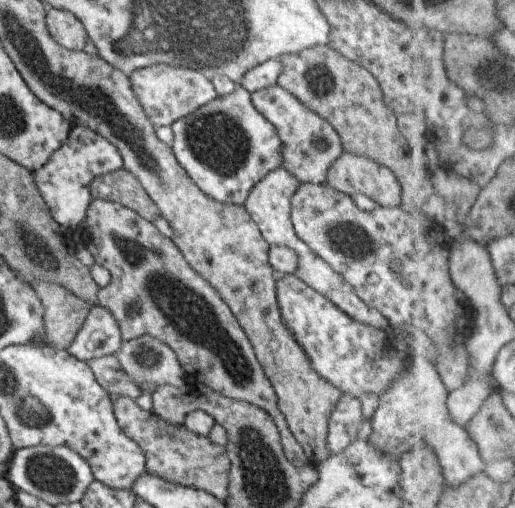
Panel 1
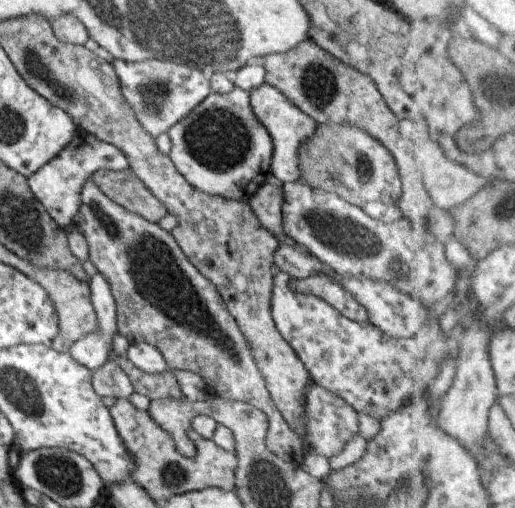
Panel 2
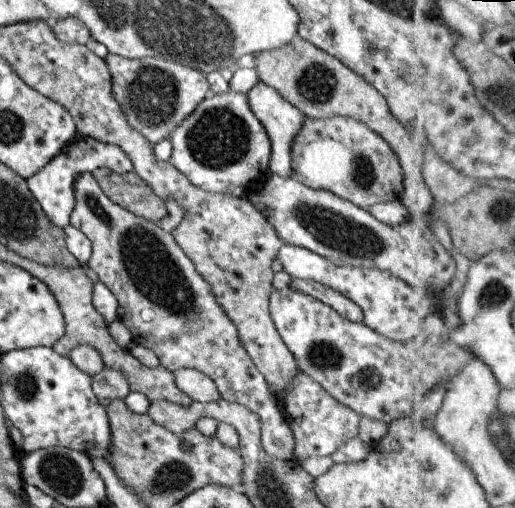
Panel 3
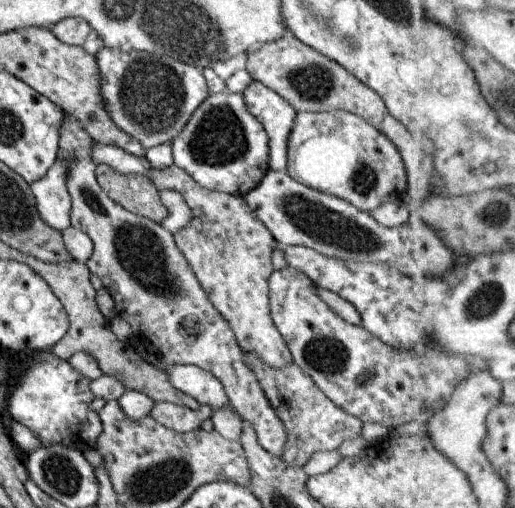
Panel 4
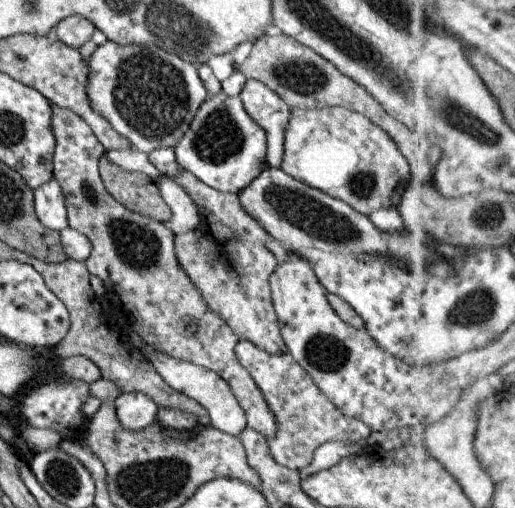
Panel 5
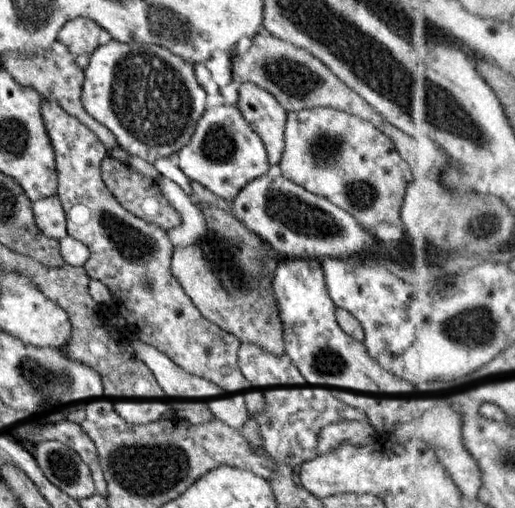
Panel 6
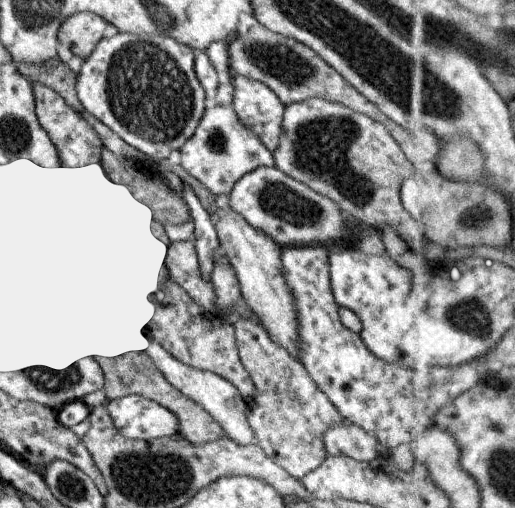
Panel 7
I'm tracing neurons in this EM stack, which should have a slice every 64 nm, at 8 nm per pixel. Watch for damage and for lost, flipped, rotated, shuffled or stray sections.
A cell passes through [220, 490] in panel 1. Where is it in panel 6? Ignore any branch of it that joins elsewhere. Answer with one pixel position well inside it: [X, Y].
[143, 466]

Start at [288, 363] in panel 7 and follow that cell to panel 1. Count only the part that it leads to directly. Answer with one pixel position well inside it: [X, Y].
[344, 421]

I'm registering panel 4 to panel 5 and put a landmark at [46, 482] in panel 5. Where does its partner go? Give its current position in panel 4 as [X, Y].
[46, 482]

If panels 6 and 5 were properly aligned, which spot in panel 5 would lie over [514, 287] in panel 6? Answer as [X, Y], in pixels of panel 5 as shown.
[512, 276]

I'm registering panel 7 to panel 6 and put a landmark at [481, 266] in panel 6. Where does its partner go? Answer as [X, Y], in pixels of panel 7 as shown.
[479, 256]

